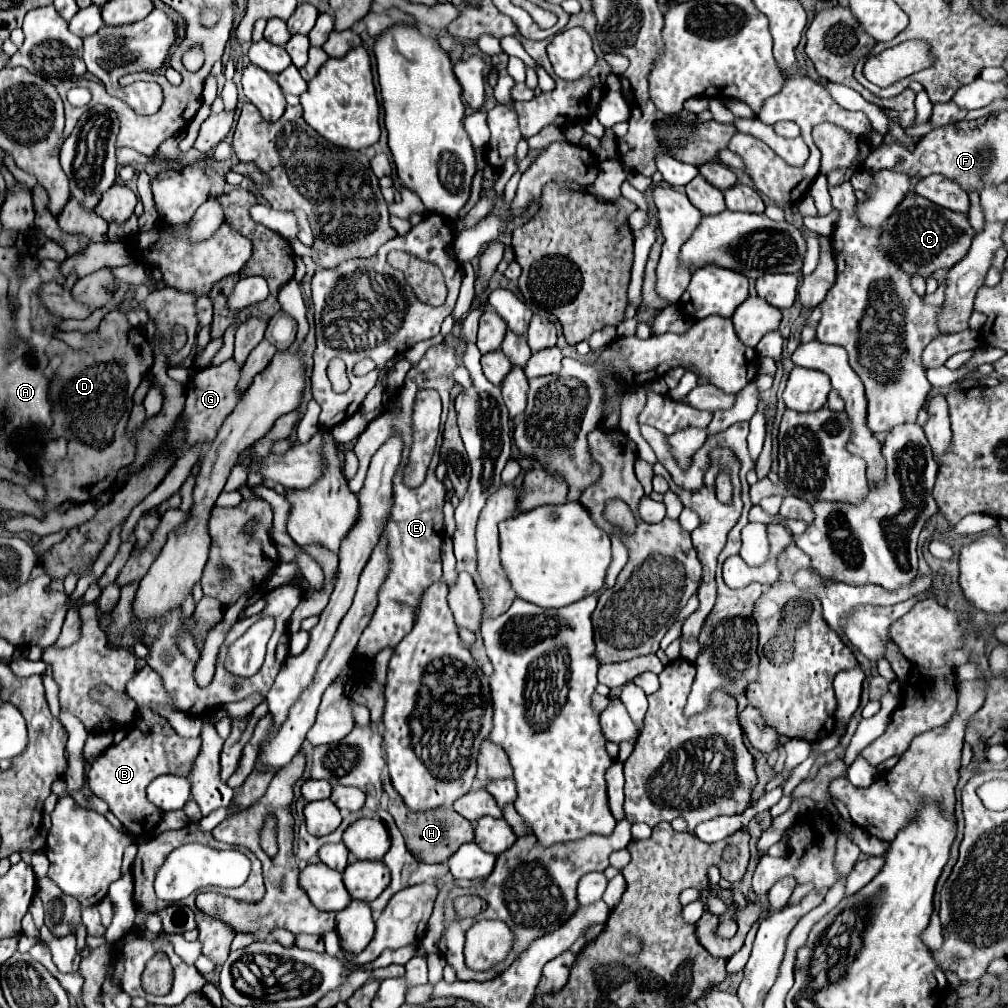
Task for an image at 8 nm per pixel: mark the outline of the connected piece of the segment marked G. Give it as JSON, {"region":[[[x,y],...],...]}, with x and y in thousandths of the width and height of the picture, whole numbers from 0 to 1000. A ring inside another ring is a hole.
{"region":[[[231,356],[215,362],[215,364],[207,364],[207,366],[199,366],[191,372],[191,376],[186,380],[186,400],[184,400],[184,428],[186,428],[186,441],[193,441],[195,438],[211,438],[219,418],[223,416],[223,412],[227,412],[233,402],[235,402],[235,378],[237,378],[237,368],[239,362],[235,362]]]}

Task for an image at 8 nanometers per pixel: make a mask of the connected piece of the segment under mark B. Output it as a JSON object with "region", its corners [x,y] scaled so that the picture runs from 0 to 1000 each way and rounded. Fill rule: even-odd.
{"region":[[[140,703],[130,717],[128,727],[116,739],[106,741],[92,757],[86,767],[92,789],[100,791],[110,807],[122,816],[124,824],[134,826],[138,832],[148,832],[160,814],[160,805],[146,793],[146,779],[164,767],[188,769],[197,749],[199,733],[186,733],[166,717],[166,713],[154,709],[150,703]]]}

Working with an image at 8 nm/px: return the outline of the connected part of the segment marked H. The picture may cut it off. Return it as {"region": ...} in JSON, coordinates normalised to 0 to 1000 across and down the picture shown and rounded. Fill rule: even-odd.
{"region":[[[386,775],[380,779],[380,783],[386,789],[386,807],[390,809],[396,824],[400,826],[402,838],[416,854],[420,854],[420,856],[439,856],[459,836],[469,834],[469,830],[471,830],[469,816],[463,814],[461,811],[457,811],[453,805],[441,803],[441,801],[434,801],[434,803],[426,803],[422,807],[410,807],[408,803],[404,803],[404,799],[398,793],[398,789],[390,783],[390,779]]]}

